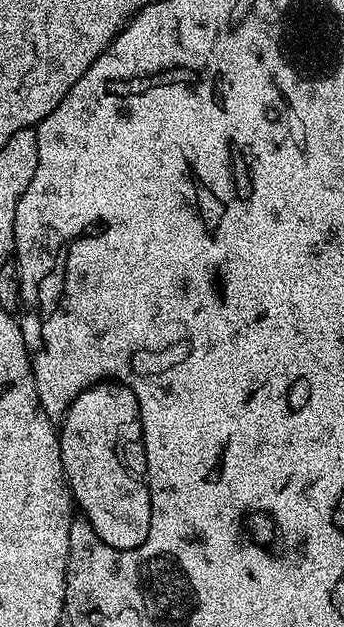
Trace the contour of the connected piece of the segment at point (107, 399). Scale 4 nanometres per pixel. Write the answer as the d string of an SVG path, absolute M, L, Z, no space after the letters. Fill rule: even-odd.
M98 382L72 397L59 424L61 461L65 483L73 493L74 505L91 530L107 546L119 552L134 551L144 544L153 526L153 494L149 487L145 440L141 429L141 411L135 394L126 384Z

